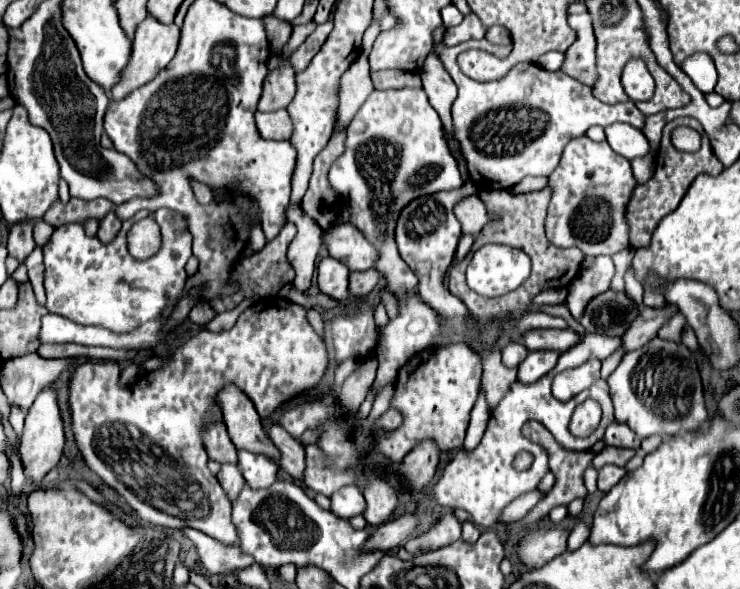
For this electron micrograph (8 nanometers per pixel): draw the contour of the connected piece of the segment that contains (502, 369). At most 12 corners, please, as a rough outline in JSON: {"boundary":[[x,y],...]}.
{"boundary":[[500,352],[484,364],[482,384],[490,408],[504,398],[518,370],[500,362]]}

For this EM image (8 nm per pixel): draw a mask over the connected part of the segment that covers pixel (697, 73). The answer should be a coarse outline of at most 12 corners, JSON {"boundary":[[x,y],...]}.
{"boundary":[[704,52],[688,56],[680,68],[696,88],[710,94],[716,68]]}

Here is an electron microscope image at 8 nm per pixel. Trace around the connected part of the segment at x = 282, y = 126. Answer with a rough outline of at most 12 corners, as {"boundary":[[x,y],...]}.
{"boundary":[[286,109],[256,112],[262,138],[288,140],[292,124]]}

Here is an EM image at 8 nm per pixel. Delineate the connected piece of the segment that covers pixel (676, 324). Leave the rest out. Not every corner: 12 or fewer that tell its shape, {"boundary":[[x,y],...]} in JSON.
{"boundary":[[676,314],[664,328],[660,328],[658,338],[680,342],[680,334],[686,320]]}

